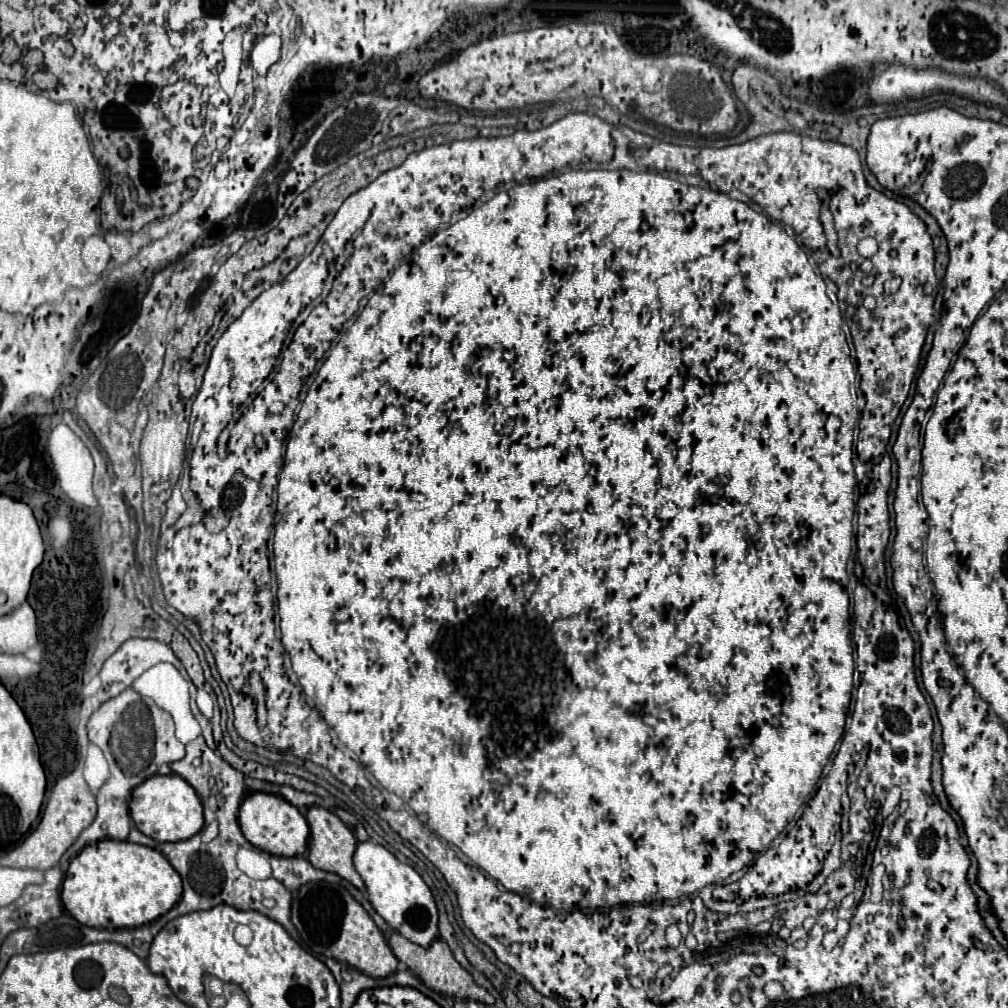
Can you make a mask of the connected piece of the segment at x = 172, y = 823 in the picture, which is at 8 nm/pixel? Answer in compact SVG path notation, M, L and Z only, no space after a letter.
M155 774L133 790L129 812L135 826L157 842L177 842L195 836L203 828L203 808L197 792L179 774Z

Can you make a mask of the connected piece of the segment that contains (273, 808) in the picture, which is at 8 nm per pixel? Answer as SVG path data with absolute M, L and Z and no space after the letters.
M265 792L247 794L239 806L239 824L241 824L243 836L253 846L269 854L299 856L299 854L305 854L307 850L307 842L309 842L307 820L293 804L285 802L281 796L265 794Z

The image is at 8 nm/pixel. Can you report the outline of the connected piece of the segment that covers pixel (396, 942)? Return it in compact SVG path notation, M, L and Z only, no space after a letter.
M393 932L389 936L389 946L393 950L393 954L403 962L407 964L407 968L411 972L415 972L429 988L433 988L435 992L441 992L441 994L447 994L447 996L453 996L455 1000L465 1000L465 998L471 998L471 1000L479 1000L479 1002L485 1002L485 1004L493 1004L495 998L481 986L475 984L473 976L453 958L449 946L445 940L437 938L433 940L433 944L425 950L423 946L417 946L413 942L409 942L405 936L401 936L399 932Z

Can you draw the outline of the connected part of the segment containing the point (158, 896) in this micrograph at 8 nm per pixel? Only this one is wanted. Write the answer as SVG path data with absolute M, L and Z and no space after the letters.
M99 840L85 846L69 864L61 900L65 910L81 924L93 928L137 928L167 910L181 898L181 878L167 858L129 840Z

